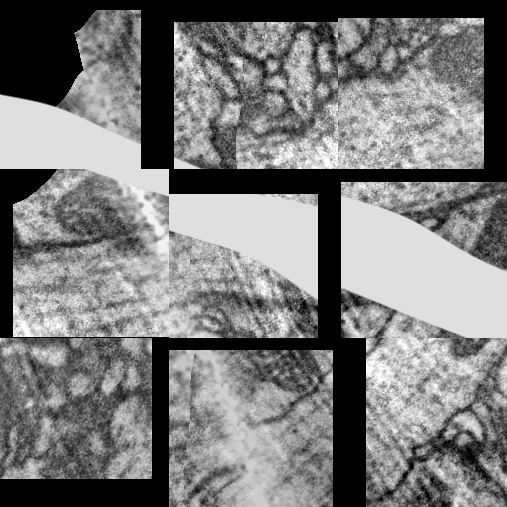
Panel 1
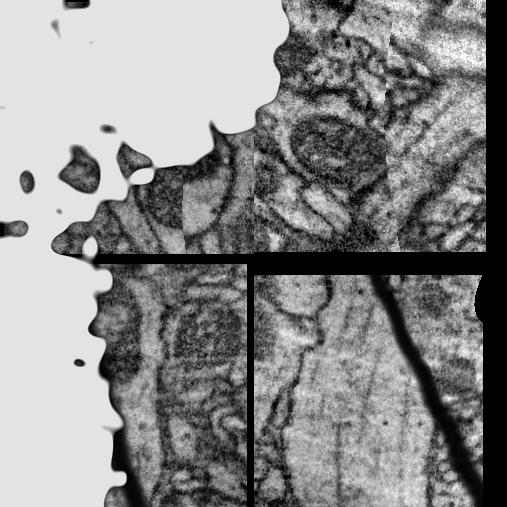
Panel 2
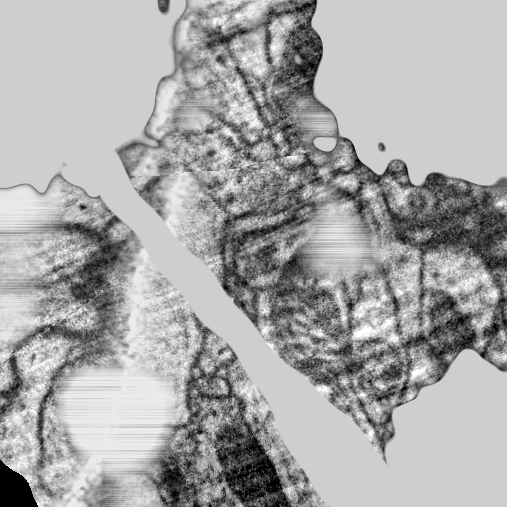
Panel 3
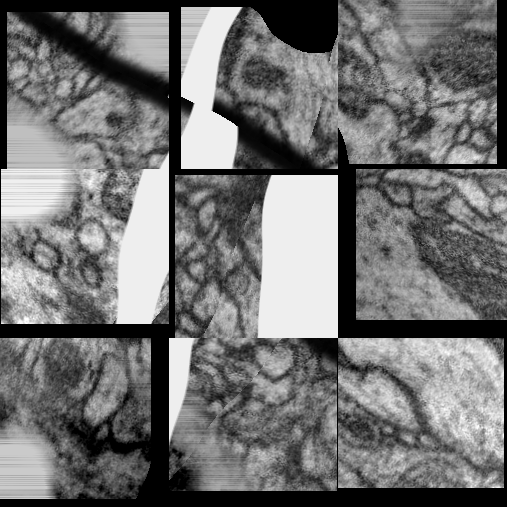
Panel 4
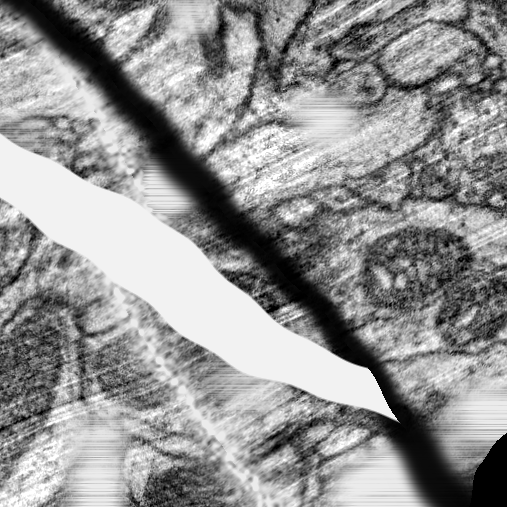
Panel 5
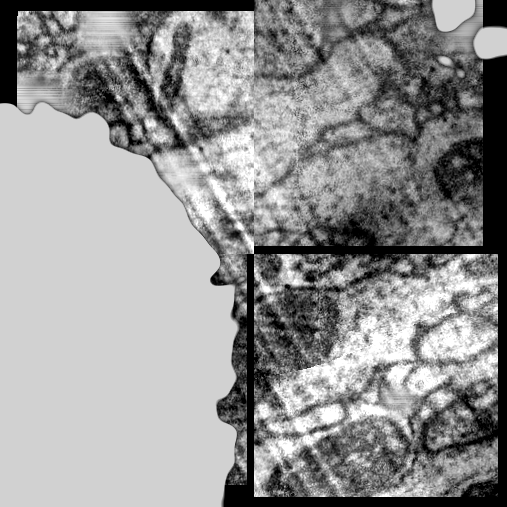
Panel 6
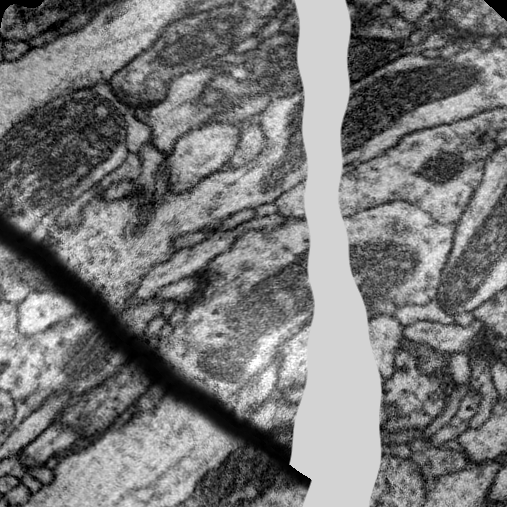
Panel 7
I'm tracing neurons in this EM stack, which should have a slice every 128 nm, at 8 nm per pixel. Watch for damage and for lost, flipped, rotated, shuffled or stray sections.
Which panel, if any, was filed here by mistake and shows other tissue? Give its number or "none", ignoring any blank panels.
4

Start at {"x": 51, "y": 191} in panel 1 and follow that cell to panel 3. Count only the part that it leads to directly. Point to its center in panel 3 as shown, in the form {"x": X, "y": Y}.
{"x": 464, "y": 298}

